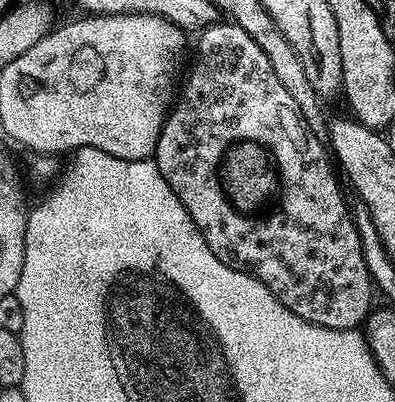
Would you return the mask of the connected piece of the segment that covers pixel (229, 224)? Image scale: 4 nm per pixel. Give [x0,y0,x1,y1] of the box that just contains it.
[152,22,376,330]

